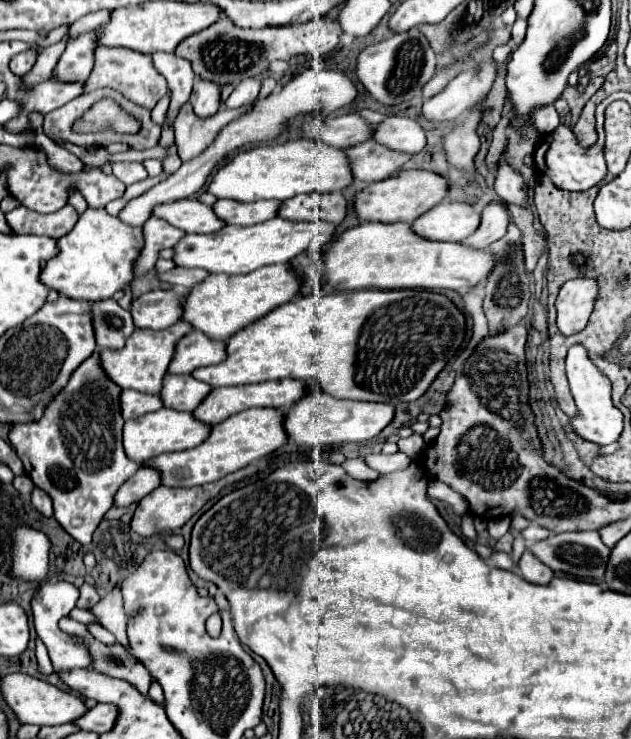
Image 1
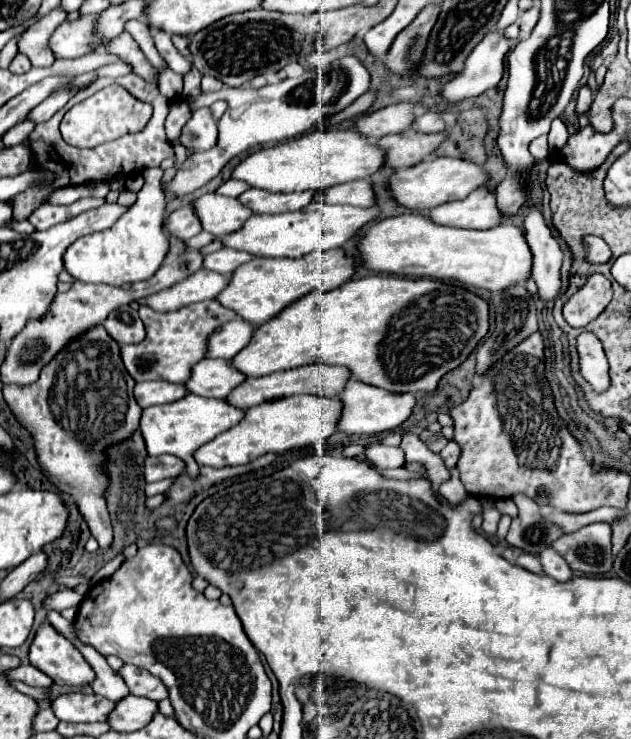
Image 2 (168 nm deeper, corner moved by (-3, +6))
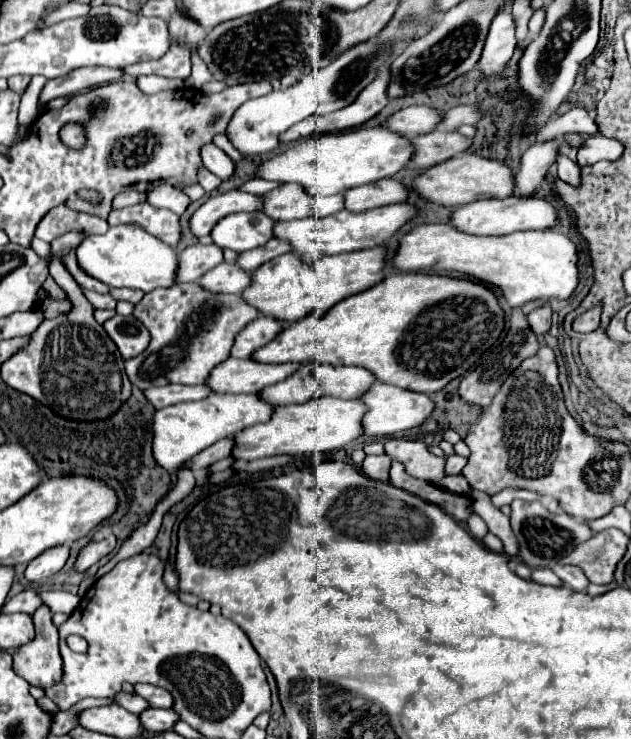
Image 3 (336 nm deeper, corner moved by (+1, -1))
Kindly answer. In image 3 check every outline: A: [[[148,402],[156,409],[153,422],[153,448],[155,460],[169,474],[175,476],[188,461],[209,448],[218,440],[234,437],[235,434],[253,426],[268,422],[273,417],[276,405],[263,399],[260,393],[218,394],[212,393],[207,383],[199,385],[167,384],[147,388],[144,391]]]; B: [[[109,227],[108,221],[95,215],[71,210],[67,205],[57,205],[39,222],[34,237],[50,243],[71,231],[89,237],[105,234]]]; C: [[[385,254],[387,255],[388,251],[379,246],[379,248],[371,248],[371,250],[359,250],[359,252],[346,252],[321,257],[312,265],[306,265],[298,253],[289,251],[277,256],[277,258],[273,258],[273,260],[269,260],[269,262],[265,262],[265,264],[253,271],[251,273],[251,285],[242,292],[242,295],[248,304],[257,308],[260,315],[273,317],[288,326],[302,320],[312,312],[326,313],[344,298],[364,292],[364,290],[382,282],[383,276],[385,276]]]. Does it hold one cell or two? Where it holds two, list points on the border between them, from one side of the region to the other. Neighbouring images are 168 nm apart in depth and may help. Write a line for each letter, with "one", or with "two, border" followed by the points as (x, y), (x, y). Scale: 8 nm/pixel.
A: two, border (211, 392), (203, 399), (180, 401), (156, 409)
B: one
C: one

